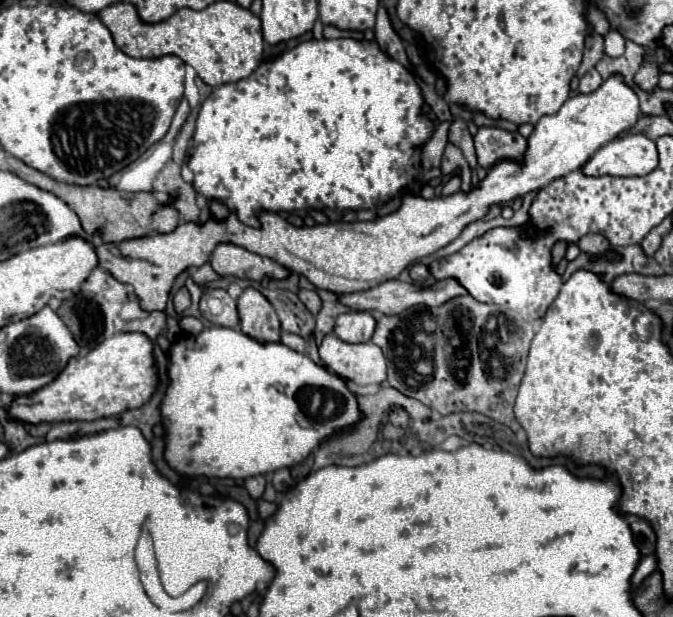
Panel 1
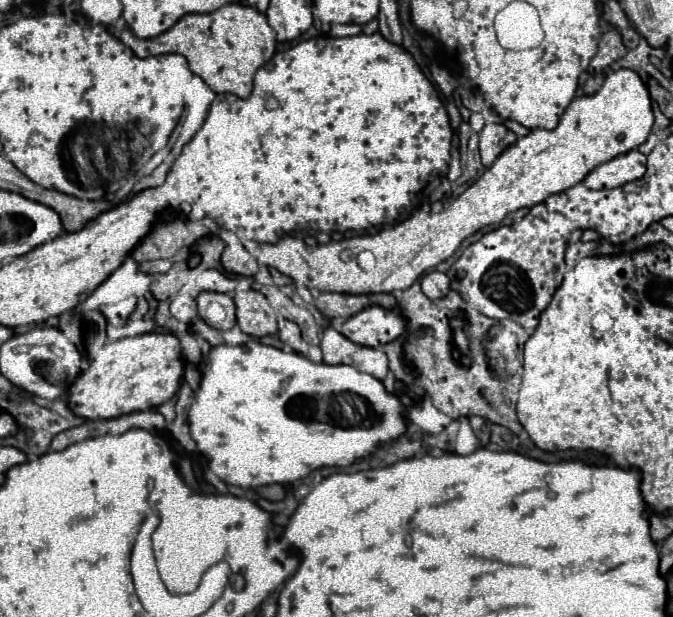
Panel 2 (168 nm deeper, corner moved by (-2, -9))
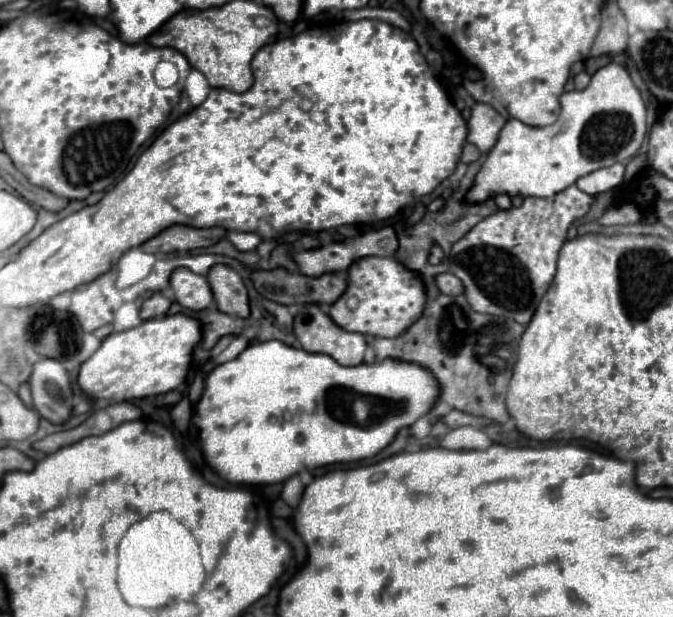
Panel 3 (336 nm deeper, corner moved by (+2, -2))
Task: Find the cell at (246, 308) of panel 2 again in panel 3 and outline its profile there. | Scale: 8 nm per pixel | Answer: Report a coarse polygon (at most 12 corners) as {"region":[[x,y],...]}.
{"region":[[216,264],[208,282],[220,312],[250,316],[236,270]]}

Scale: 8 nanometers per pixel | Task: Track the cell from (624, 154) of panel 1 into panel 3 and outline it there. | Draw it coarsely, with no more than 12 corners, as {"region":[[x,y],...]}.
{"region":[[624,164],[578,178],[582,192],[594,194],[616,188],[624,180]]}

